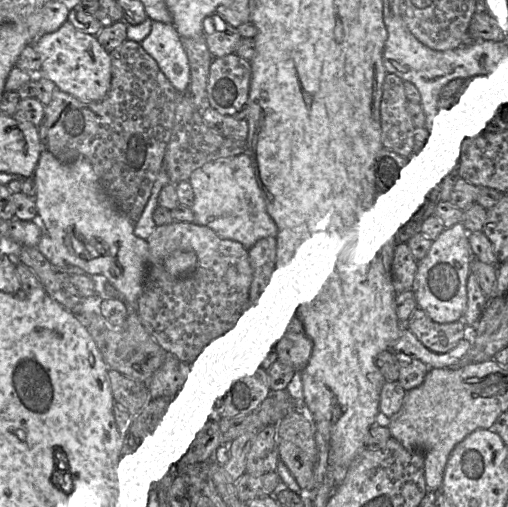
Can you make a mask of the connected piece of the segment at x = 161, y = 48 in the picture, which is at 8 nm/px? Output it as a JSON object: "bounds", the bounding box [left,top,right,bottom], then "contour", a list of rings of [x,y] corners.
{"bounds":[142,21,191,98],"contour":[[[153,21],[150,34],[143,40],[142,47],[155,59],[160,70],[167,77],[174,88],[181,96],[191,98],[191,72],[186,51],[182,45],[181,37],[177,33],[173,24],[166,24]]]}

